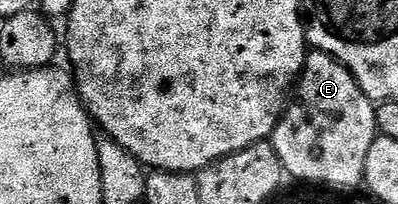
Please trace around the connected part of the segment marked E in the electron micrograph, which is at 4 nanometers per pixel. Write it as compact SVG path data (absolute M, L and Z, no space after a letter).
M319 50L307 53L296 94L297 90L298 99L285 107L272 135L272 145L282 161L283 171L306 182L361 187L368 148L379 137L375 103L356 84L344 64Z

